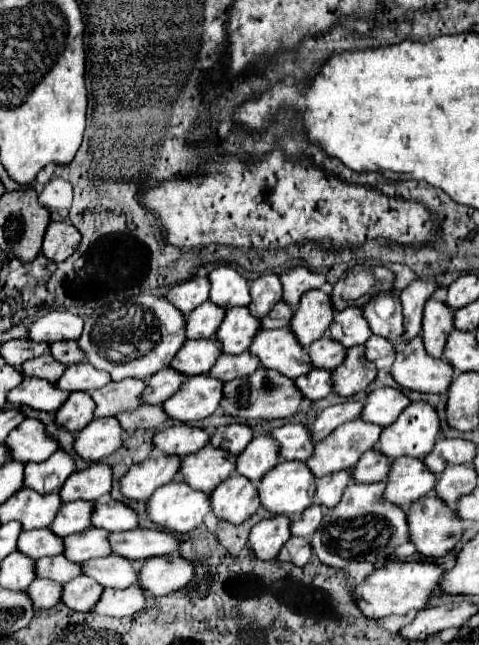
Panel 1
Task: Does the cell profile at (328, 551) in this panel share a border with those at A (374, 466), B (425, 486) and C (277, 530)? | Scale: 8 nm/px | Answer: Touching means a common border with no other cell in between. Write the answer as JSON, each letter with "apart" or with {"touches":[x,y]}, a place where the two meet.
{"A":{"touches":[370,483]},"B":{"touches":[390,500]},"C":"apart"}

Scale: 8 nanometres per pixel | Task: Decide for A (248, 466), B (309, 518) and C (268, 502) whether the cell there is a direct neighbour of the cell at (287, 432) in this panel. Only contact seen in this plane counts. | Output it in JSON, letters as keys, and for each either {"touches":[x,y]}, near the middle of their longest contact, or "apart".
{"A":{"touches":[278,443]},"B":"apart","C":{"touches":[294,459]}}

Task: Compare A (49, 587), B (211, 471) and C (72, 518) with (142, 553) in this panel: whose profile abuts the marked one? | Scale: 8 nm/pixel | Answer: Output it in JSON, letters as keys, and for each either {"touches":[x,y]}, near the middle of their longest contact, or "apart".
{"A":"apart","B":"apart","C":"apart"}

